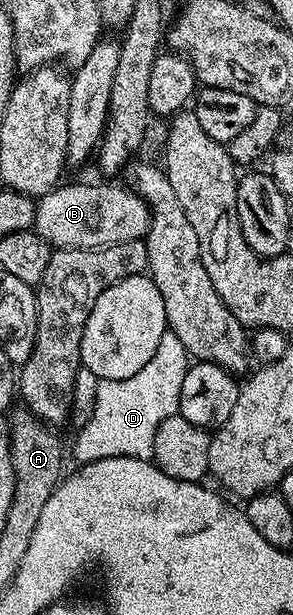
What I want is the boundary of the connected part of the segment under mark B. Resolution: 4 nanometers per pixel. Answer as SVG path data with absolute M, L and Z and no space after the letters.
M65 185L51 189L35 203L34 230L55 249L103 249L107 245L141 241L147 236L152 220L151 211L144 198L119 185Z

